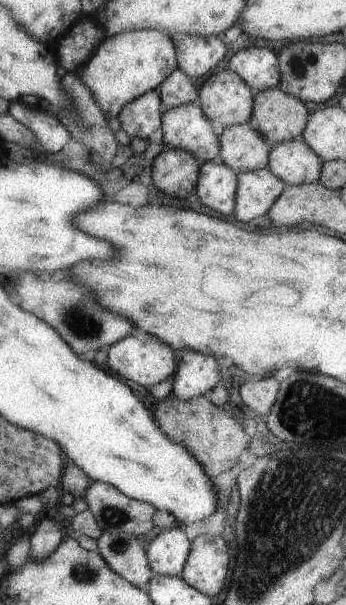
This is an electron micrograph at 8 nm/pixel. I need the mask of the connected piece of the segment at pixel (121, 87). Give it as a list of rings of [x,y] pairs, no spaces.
[[[130,29],[109,37],[106,36],[99,42],[88,60],[74,71],[80,82],[88,87],[107,120],[118,116],[121,108],[138,95],[149,90],[157,90],[164,78],[177,68],[175,46],[169,36],[154,29]]]

